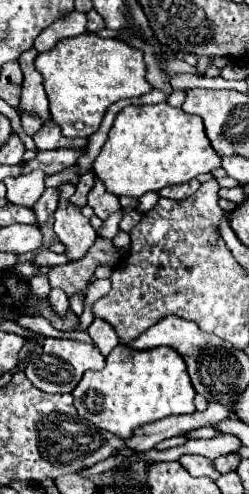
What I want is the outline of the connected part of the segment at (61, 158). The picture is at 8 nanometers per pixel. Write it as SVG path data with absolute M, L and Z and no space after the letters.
M55 149L55 151L37 151L37 157L23 163L23 173L41 169L45 175L57 175L63 169L71 167L77 157L83 151L75 151L75 149Z

